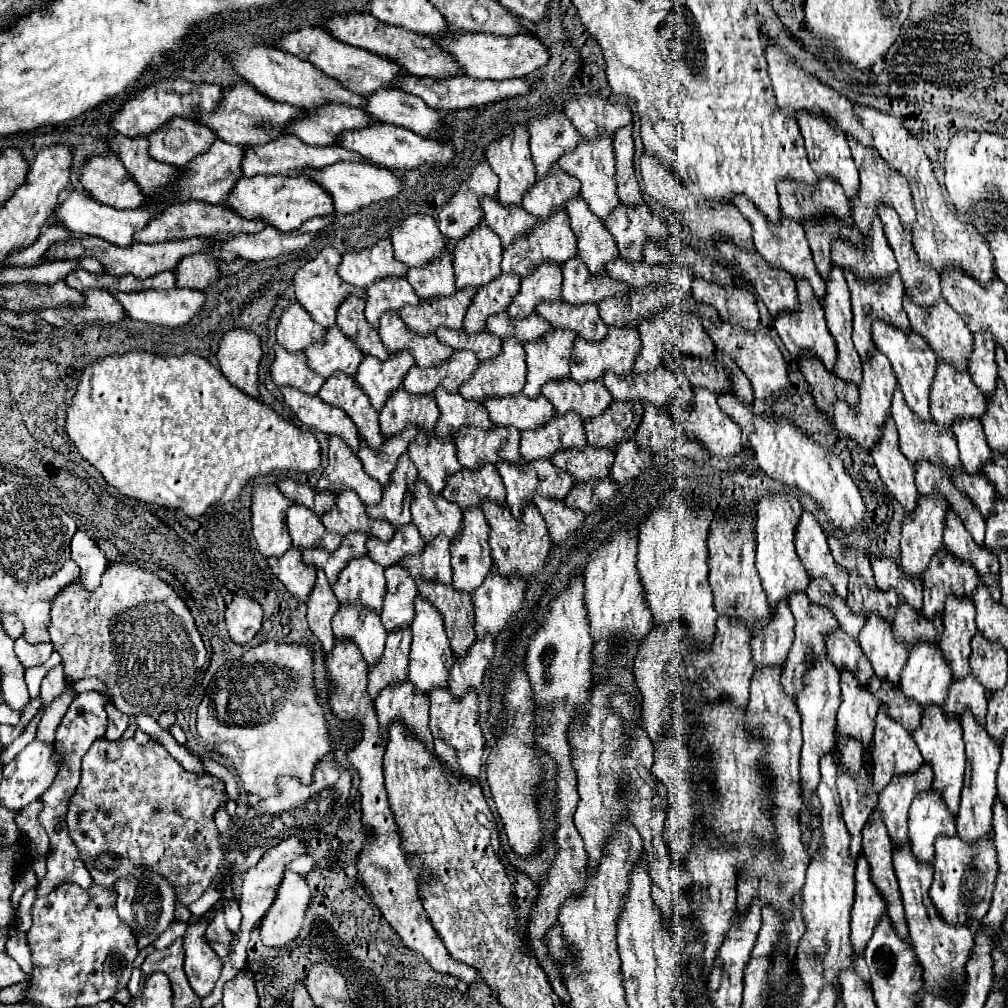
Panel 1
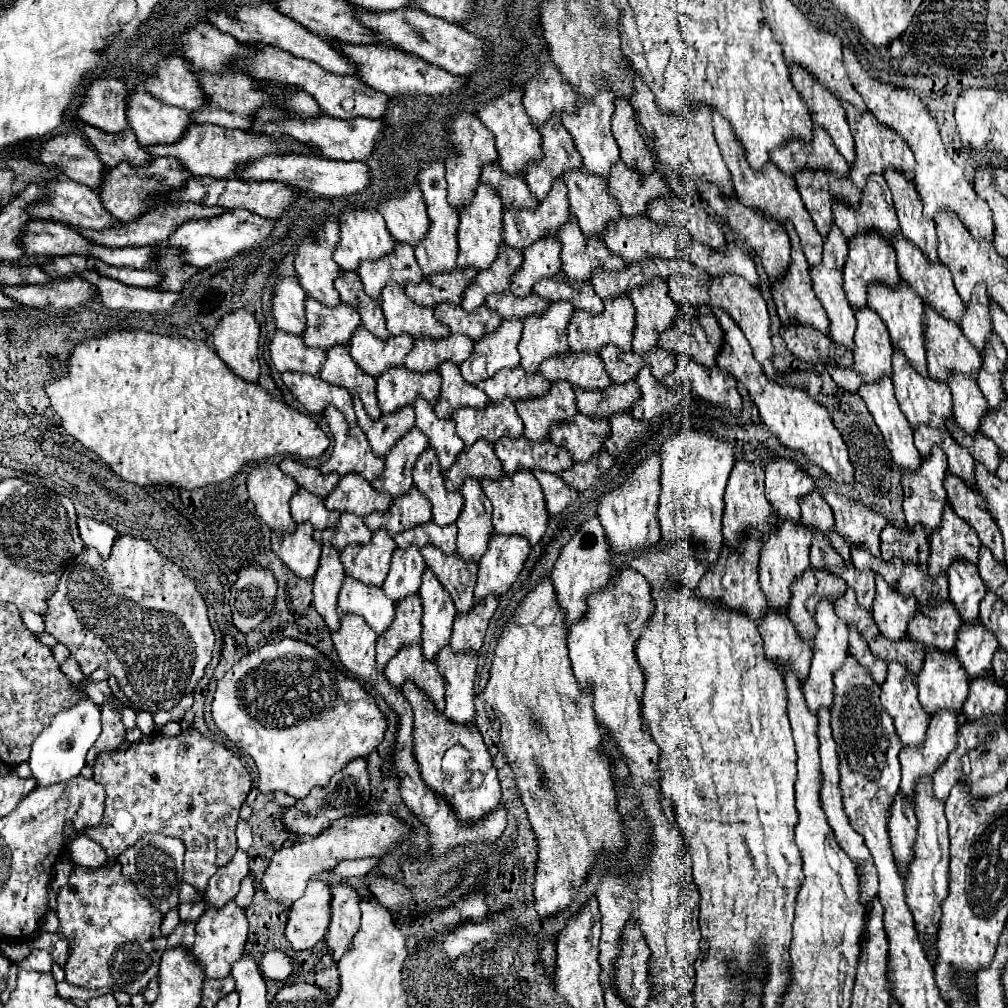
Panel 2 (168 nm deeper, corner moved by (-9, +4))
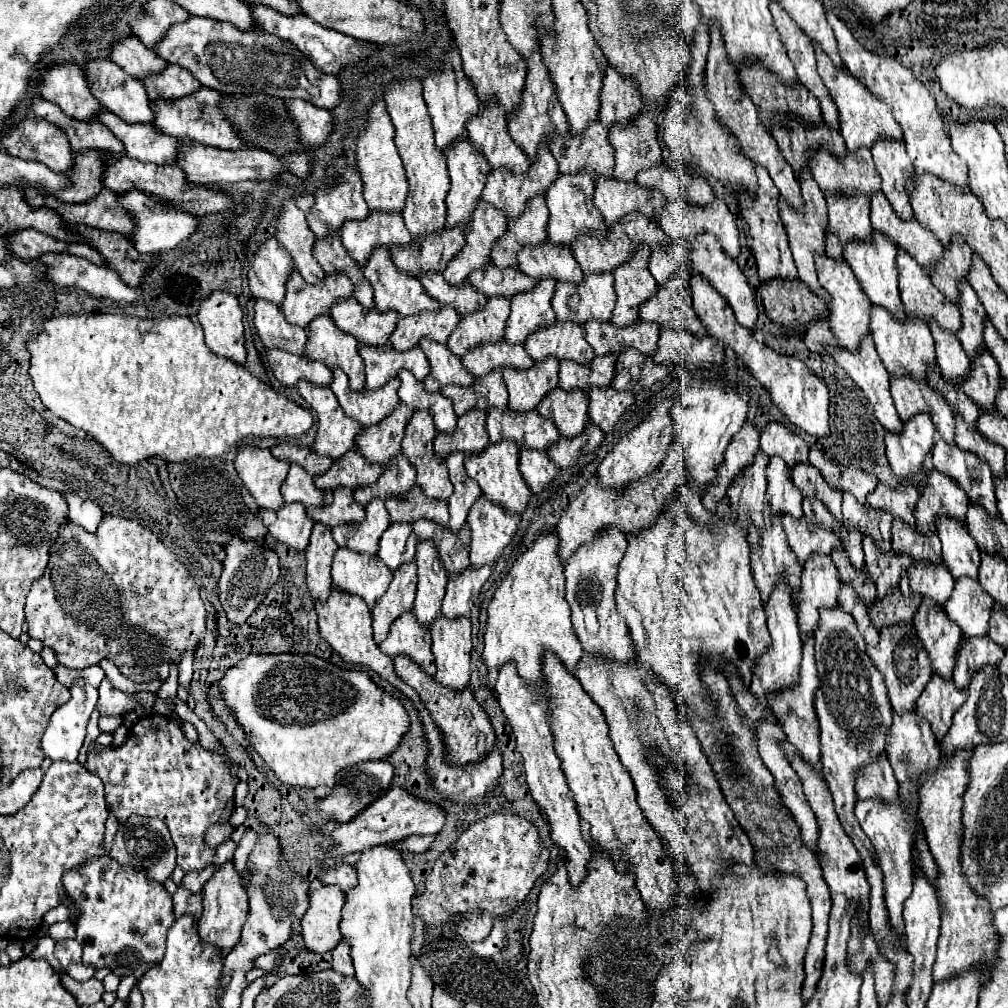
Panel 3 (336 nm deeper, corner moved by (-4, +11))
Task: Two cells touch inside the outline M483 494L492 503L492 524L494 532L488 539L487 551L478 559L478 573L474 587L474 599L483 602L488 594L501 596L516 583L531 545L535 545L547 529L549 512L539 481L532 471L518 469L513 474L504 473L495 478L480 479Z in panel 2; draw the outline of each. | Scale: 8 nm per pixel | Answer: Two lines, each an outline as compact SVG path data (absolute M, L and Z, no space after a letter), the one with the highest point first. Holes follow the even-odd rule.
M518 469L513 474L504 473L495 478L480 479L483 494L492 503L492 524L495 533L501 535L520 535L529 540L530 545L535 545L545 529L547 529L549 512L544 503L544 496L539 481L535 479L532 471Z
M493 532L487 551L478 559L474 599L483 602L488 594L497 597L506 594L516 583L530 550L529 540L520 535Z

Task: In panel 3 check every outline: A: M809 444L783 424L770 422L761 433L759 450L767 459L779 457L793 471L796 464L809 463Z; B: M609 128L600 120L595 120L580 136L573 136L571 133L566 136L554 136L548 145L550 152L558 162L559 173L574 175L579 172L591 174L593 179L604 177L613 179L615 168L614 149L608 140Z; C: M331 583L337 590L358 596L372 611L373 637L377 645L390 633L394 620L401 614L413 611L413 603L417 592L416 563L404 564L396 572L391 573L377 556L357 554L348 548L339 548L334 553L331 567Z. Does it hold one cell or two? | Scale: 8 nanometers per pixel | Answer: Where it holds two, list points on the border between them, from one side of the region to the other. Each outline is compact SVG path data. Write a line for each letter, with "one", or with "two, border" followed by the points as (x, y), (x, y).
A: one
B: one
C: two, border (393, 573), (389, 586), (370, 608)

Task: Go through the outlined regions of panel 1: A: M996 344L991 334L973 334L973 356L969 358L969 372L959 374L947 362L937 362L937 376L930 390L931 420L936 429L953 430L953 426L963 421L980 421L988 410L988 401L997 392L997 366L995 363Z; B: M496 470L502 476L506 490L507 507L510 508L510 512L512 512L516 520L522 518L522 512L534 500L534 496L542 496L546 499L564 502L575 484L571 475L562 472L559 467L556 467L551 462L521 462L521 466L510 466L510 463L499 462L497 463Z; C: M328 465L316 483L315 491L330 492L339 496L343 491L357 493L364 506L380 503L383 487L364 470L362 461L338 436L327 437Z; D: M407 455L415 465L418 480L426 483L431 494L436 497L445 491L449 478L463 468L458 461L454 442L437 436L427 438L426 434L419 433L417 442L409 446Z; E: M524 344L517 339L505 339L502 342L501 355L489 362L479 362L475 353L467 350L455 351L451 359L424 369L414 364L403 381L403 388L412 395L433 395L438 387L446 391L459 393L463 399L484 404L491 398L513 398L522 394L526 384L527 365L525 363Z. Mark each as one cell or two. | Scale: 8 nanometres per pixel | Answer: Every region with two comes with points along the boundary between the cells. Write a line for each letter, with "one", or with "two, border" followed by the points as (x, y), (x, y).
A: two, border (968, 373), (971, 382), (987, 401)
B: one
C: one
D: one
E: two, border (479, 362), (473, 375), (458, 390), (459, 392)

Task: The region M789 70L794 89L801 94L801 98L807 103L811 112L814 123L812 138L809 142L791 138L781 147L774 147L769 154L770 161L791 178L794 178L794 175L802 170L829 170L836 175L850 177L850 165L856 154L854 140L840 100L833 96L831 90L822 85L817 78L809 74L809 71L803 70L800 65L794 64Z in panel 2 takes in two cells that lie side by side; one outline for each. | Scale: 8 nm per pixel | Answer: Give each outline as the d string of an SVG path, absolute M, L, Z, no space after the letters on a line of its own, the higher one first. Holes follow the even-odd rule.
M794 64L789 68L794 89L801 94L811 112L815 125L829 133L837 151L847 160L848 165L855 159L854 140L848 127L846 113L841 102L831 94L809 71Z
M813 124L811 141L791 138L781 147L774 147L769 159L791 178L802 170L829 170L836 175L850 177L847 160L837 151L829 133L820 125Z

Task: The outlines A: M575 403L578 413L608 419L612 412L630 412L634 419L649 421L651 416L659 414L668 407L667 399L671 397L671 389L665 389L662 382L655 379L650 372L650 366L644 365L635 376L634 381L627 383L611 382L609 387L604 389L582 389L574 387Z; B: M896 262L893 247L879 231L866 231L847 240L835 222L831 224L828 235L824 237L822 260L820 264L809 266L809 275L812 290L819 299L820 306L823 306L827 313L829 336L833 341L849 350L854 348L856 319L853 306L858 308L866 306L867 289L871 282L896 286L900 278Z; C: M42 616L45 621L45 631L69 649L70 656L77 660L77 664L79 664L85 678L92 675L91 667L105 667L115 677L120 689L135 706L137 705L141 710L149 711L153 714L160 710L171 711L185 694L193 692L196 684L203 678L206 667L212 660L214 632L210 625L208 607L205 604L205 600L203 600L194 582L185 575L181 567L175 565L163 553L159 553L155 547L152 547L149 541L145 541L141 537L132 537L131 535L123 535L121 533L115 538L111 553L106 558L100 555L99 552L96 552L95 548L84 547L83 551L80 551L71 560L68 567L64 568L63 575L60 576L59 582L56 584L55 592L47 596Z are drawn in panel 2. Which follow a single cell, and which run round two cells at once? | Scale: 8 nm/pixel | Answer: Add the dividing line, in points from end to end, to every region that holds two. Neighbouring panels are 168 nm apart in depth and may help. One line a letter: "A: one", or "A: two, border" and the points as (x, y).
A: two, border (634, 380), (639, 391), (639, 398), (630, 407), (630, 411)
B: two, border (848, 240), (846, 258), (842, 266), (842, 288), (847, 301), (852, 306)
C: one

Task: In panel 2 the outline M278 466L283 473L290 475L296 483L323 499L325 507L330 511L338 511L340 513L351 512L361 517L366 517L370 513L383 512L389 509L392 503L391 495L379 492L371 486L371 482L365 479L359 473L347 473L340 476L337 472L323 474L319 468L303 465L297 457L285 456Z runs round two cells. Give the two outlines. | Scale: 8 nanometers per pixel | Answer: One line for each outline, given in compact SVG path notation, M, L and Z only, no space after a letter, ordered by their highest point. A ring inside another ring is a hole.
M285 456L278 466L283 473L290 475L296 483L324 499L332 489L339 484L340 475L337 472L323 474L319 468L303 465L297 457Z
M347 473L340 476L339 484L324 496L323 503L330 511L338 511L339 514L351 512L366 517L370 513L387 511L392 497L374 489L363 475Z

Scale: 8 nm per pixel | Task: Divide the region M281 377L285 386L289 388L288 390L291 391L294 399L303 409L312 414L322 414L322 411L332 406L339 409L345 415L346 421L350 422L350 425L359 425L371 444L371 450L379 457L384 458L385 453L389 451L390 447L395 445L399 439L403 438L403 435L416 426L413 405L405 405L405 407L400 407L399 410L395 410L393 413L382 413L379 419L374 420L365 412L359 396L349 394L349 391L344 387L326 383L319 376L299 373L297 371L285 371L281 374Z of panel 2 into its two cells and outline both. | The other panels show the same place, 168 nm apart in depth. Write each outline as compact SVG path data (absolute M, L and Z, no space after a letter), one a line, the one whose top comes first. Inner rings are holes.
M285 371L281 374L294 399L312 414L322 414L327 407L339 409L350 425L356 424L352 394L344 387L322 381L319 376L297 371Z
M352 394L352 403L356 424L365 433L371 450L379 457L384 458L390 447L416 426L413 405L405 405L393 413L382 413L379 419L374 420L365 412L358 395Z

